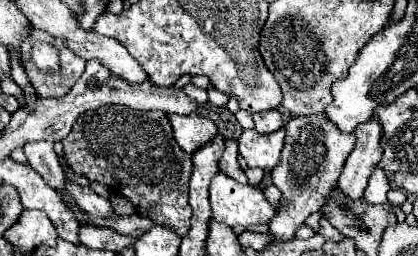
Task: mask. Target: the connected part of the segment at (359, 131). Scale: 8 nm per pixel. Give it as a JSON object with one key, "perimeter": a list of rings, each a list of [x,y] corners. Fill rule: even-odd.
{"perimeter":[[[375,118],[367,120],[365,124],[359,124],[359,128],[355,128],[355,134],[357,134],[355,148],[345,160],[337,186],[347,196],[361,198],[367,188],[371,168],[381,160],[381,154],[383,154],[381,136],[383,134],[381,134],[381,124]]]}

